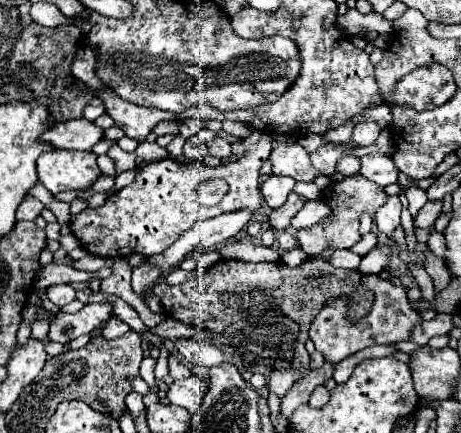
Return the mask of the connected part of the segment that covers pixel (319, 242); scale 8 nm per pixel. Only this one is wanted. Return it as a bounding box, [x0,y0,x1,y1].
[299,174,387,256]

